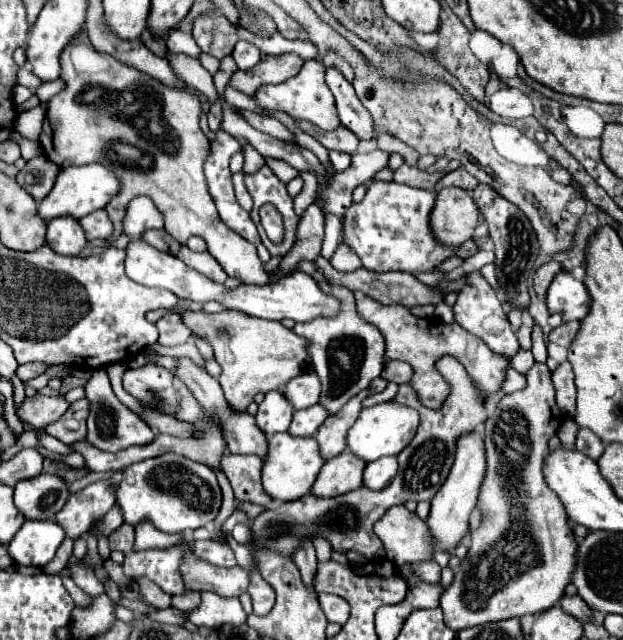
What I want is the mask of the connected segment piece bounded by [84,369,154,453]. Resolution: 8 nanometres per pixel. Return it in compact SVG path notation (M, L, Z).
M96 369L92 371L92 377L86 383L86 399L90 401L90 415L88 415L88 435L86 441L102 451L120 451L126 449L130 445L146 445L154 439L154 433L150 431L150 427L136 415L132 413L126 405L122 405L118 401L118 397L112 391L110 379L106 369Z

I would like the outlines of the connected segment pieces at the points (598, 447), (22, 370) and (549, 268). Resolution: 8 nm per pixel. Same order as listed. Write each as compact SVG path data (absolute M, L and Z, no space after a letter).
M580 429L578 435L576 435L576 449L582 451L584 455L592 457L592 459L598 459L604 451L604 443L592 431Z
M26 363L26 365L18 365L16 375L20 377L20 381L30 381L30 379L38 377L40 373L44 373L46 367L48 367L48 365L44 365L44 363Z
M550 261L550 263L542 265L542 267L534 273L534 291L536 291L538 297L546 297L546 289L548 289L548 285L552 283L554 275L556 275L560 269L562 269L560 263Z

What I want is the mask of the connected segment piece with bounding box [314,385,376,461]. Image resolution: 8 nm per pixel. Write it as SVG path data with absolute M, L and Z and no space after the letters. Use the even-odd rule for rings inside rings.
M370 385L368 391L362 391L360 395L352 397L336 415L330 415L318 429L316 433L316 441L320 447L320 455L328 461L336 455L340 455L346 449L346 433L348 429L354 425L354 421L358 419L360 413L360 403L364 397L376 393L376 385Z

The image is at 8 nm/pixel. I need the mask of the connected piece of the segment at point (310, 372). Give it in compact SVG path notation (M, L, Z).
M308 367L302 372L302 375L290 379L282 387L282 393L294 409L306 409L306 407L316 405L320 397L320 381L314 369Z

